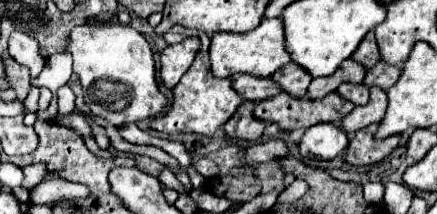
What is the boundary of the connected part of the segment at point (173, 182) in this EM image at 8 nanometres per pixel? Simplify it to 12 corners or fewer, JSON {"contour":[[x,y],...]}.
{"contour":[[163,169],[159,181],[167,189],[175,189],[179,195],[189,193],[177,177]]}

